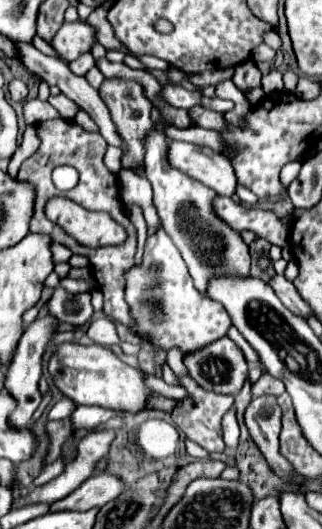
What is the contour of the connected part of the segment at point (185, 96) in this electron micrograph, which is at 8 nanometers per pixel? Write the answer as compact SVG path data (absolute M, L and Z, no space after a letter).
M162 86L162 100L166 100L166 104L174 104L174 108L192 108L194 104L200 104L200 98L200 90L190 92L180 86Z

